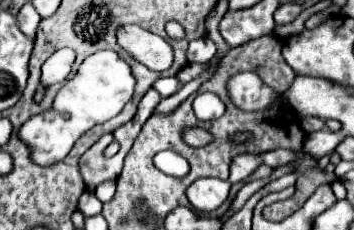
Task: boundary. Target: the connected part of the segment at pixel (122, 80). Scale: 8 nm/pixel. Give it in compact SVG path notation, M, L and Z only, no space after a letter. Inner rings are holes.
M117 51L93 53L81 63L73 79L67 79L63 83L53 103L53 109L29 119L21 127L19 137L31 147L31 159L37 165L53 165L63 160L69 149L73 147L73 143L85 131L121 113L121 109L133 97L133 93L135 93L135 77L129 63L121 59ZM61 113L69 113L69 117L61 117Z

